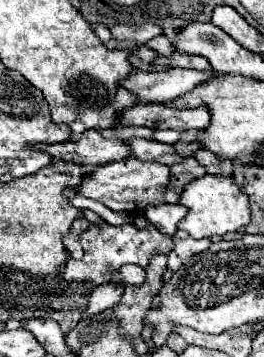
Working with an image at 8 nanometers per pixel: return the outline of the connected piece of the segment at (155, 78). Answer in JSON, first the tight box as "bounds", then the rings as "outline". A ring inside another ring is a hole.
{"bounds":[121,69,219,103],"outline":[[[169,69],[161,73],[135,71],[121,81],[121,85],[133,91],[143,103],[169,103],[217,75],[219,73],[197,69]]]}

